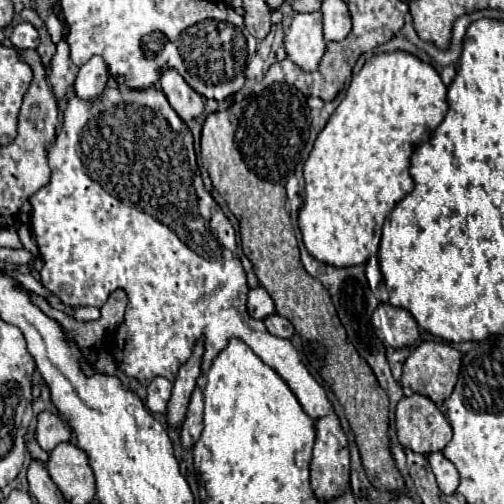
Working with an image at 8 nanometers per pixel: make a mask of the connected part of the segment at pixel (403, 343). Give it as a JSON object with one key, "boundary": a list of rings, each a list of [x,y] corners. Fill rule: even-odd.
{"boundary":[[[381,303],[376,308],[371,323],[375,334],[385,347],[411,347],[419,339],[419,327],[411,313],[389,303]]]}

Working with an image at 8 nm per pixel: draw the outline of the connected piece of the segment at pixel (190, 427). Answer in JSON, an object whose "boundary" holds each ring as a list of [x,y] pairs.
{"boundary":[[[195,387],[191,401],[189,401],[189,409],[187,409],[187,417],[181,425],[181,443],[185,449],[191,449],[195,445],[195,441],[199,439],[199,433],[203,431],[203,393],[199,387]]]}

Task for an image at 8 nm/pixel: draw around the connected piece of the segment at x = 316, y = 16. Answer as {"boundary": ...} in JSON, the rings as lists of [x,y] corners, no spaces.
{"boundary":[[[297,13],[293,17],[291,29],[285,35],[285,51],[301,69],[317,69],[325,53],[321,13]]]}

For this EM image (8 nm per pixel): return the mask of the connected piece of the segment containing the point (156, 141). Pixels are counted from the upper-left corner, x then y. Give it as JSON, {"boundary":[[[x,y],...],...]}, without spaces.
{"boundary":[[[155,85],[143,91],[107,87],[91,101],[83,101],[77,95],[69,97],[63,129],[49,149],[49,167],[49,185],[31,197],[31,227],[37,245],[41,247],[41,283],[45,289],[65,307],[103,307],[111,291],[119,287],[125,289],[129,303],[125,307],[123,325],[111,333],[111,353],[117,367],[125,375],[135,377],[143,387],[159,375],[175,381],[179,367],[191,357],[197,341],[203,341],[205,345],[205,375],[215,355],[231,337],[243,339],[261,361],[287,381],[301,407],[317,421],[317,439],[311,461],[311,487],[315,495],[321,501],[331,501],[341,495],[350,483],[348,439],[323,387],[309,375],[291,341],[271,335],[261,319],[249,317],[245,307],[249,287],[243,265],[237,257],[235,231],[205,187],[201,187],[201,197],[197,195],[193,183],[197,177],[193,137],[189,127],[169,105],[165,93]]]}

